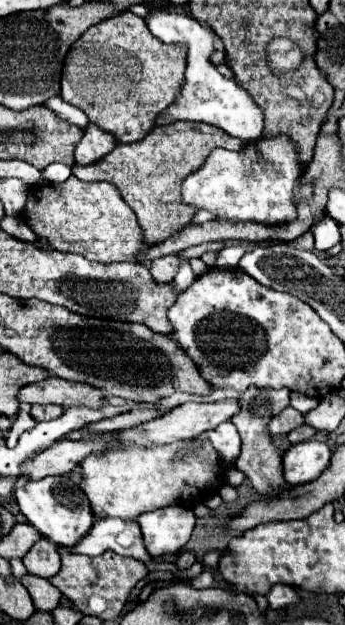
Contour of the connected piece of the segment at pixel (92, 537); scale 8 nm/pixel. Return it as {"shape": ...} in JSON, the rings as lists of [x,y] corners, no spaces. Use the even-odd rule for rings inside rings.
{"shape":[[[95,519],[89,533],[83,539],[79,539],[73,547],[69,547],[69,551],[91,555],[91,557],[97,557],[109,549],[119,555],[145,561],[149,571],[163,570],[174,573],[178,570],[174,562],[157,563],[149,557],[149,553],[143,549],[143,539],[137,521]]]}

